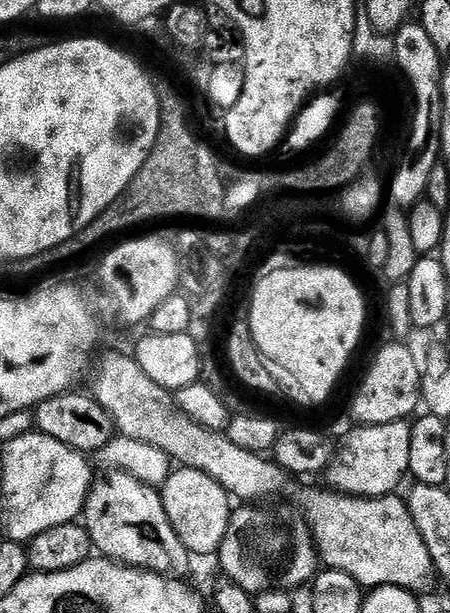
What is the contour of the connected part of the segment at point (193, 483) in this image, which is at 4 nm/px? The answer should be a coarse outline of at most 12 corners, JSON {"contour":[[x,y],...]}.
{"contour":[[179,466],[161,485],[187,551],[218,553],[233,500],[209,474]]}

